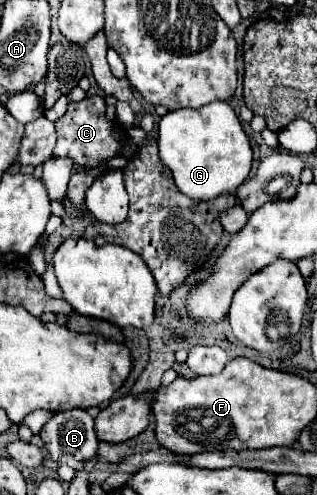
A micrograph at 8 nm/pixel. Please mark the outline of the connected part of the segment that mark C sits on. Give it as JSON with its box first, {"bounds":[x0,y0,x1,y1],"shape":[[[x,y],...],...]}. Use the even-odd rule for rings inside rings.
{"bounds":[53,96,125,208],"shape":[[[91,96],[81,102],[69,104],[67,112],[55,122],[55,128],[57,128],[57,146],[55,146],[53,154],[55,156],[71,156],[77,162],[77,166],[73,168],[71,180],[69,180],[67,196],[77,206],[85,208],[85,204],[83,204],[85,190],[91,186],[91,182],[97,176],[103,174],[101,170],[97,170],[97,164],[119,154],[119,150],[125,142],[125,132],[119,132],[117,126],[105,118],[105,98],[101,98],[101,96]]]}

